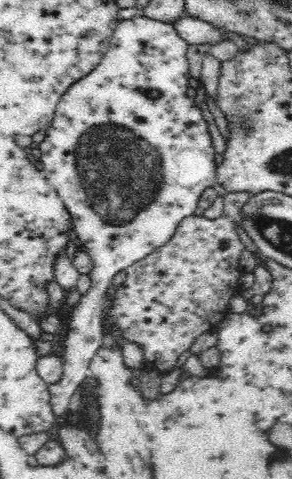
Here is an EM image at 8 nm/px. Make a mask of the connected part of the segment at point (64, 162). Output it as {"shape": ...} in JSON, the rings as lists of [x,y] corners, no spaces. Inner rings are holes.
{"shape":[[[147,16],[135,17],[135,19],[127,19],[127,21],[118,21],[116,23],[115,29],[113,29],[112,36],[108,41],[108,48],[103,55],[103,59],[101,59],[101,63],[89,73],[89,75],[85,75],[83,79],[79,79],[79,81],[75,81],[69,89],[67,89],[67,93],[59,99],[59,103],[57,103],[57,109],[55,109],[55,115],[53,115],[53,123],[51,123],[50,127],[47,128],[47,135],[45,135],[45,139],[37,145],[39,147],[39,159],[41,159],[41,171],[45,173],[45,179],[55,187],[55,191],[59,193],[59,197],[63,199],[63,203],[65,206],[63,207],[63,211],[65,211],[65,217],[69,217],[69,224],[71,225],[71,229],[74,229],[75,233],[77,233],[77,241],[78,244],[83,244],[85,247],[85,253],[91,257],[91,261],[93,262],[93,268],[91,269],[89,275],[89,279],[91,280],[91,286],[88,292],[84,293],[80,300],[73,305],[71,309],[71,315],[69,315],[69,321],[67,321],[67,333],[65,333],[65,340],[63,341],[63,375],[61,379],[54,384],[48,384],[48,390],[50,393],[51,399],[51,406],[52,411],[56,418],[62,417],[64,415],[68,415],[70,413],[69,409],[71,409],[71,399],[75,399],[73,395],[77,395],[77,393],[81,394],[81,390],[83,389],[83,384],[85,383],[84,380],[89,377],[90,371],[88,370],[88,363],[90,359],[95,355],[95,352],[103,346],[104,343],[104,333],[103,333],[103,309],[104,309],[104,294],[111,287],[112,283],[111,280],[116,273],[125,269],[127,266],[132,266],[136,261],[142,260],[143,258],[147,257],[152,251],[155,251],[158,247],[161,247],[165,242],[168,242],[176,232],[178,223],[187,216],[192,216],[195,213],[195,210],[198,207],[198,200],[200,199],[200,195],[206,187],[214,187],[215,184],[218,183],[217,181],[217,174],[216,174],[216,164],[215,164],[215,150],[213,149],[213,144],[211,144],[211,134],[209,133],[209,129],[207,128],[207,121],[203,118],[203,111],[201,108],[197,106],[197,101],[193,100],[193,93],[189,93],[189,64],[187,61],[187,46],[188,43],[178,34],[178,31],[174,28],[174,24],[172,23],[165,23],[162,21],[157,21],[156,19],[147,19]]]}

